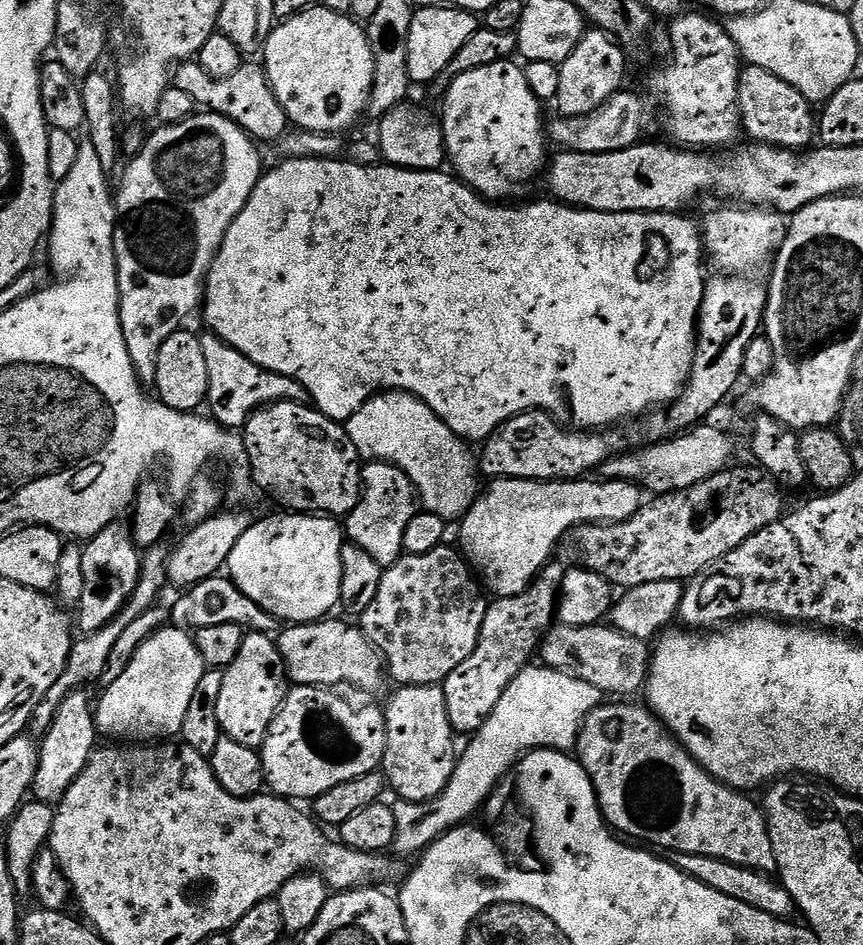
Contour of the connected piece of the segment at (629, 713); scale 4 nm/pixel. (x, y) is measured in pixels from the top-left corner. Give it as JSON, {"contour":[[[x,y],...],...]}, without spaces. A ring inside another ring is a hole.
{"contour":[[[628,702],[608,703],[595,708],[586,718],[574,752],[594,786],[600,813],[621,837],[645,845],[653,844],[648,845],[653,849],[673,848],[672,852],[676,854],[709,856],[745,870],[775,869],[776,859],[768,833],[768,821],[764,819],[757,801],[755,804],[748,800],[752,798],[747,795],[721,784],[719,780],[713,780],[669,735],[651,711],[643,707],[631,708]]]}

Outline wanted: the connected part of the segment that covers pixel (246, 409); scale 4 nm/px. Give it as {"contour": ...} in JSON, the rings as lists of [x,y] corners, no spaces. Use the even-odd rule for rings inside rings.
{"contour":[[[215,334],[207,335],[200,336],[202,350],[206,353],[206,366],[210,369],[206,408],[211,419],[220,427],[229,430],[243,429],[253,412],[283,400],[295,404],[309,403],[308,392],[296,380],[286,378],[277,372],[266,371],[262,366],[250,362],[250,358],[246,358],[238,350],[234,350],[234,346],[230,346],[225,340],[220,340]]]}

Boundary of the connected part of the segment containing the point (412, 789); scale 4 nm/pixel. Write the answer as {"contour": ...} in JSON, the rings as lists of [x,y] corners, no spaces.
{"contour":[[[410,684],[395,690],[397,692],[391,698],[383,720],[386,750],[382,775],[387,787],[391,791],[393,788],[399,799],[412,804],[426,804],[444,793],[458,763],[457,737],[450,726],[450,714],[446,714],[446,694],[438,684]]]}

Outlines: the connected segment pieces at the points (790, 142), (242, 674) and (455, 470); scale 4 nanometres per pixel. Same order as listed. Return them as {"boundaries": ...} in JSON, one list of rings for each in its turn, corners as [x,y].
{"boundaries":[[[[748,64],[741,67],[738,102],[740,122],[749,141],[768,144],[771,148],[804,150],[817,139],[818,120],[813,105],[809,104],[805,96],[798,94],[794,86],[782,82],[782,78],[770,74],[770,70],[762,70],[762,66]]],[[[249,631],[242,642],[242,650],[238,650],[238,658],[223,669],[222,676],[224,681],[219,681],[220,694],[216,700],[221,733],[234,742],[242,742],[242,746],[259,749],[290,691],[279,643],[269,633]]],[[[382,392],[368,400],[352,417],[346,421],[350,442],[360,451],[361,457],[368,462],[383,462],[398,466],[410,478],[410,482],[416,487],[416,495],[422,501],[427,511],[438,514],[445,522],[459,522],[464,515],[474,506],[476,497],[481,491],[482,484],[478,479],[478,464],[472,460],[472,452],[467,443],[442,422],[416,396],[408,392]]]]}

